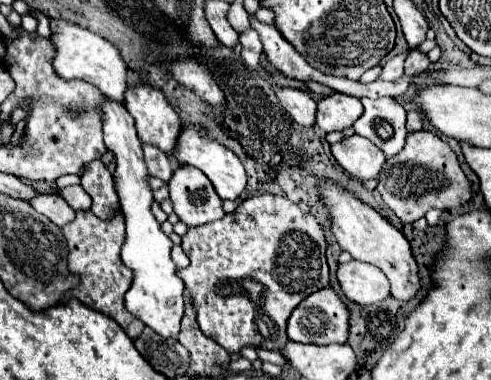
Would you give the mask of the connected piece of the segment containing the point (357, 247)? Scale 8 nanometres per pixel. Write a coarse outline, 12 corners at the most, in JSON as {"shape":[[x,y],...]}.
{"shape":[[318,180],[332,234],[352,258],[380,268],[390,294],[420,290],[410,244],[374,208]]}

